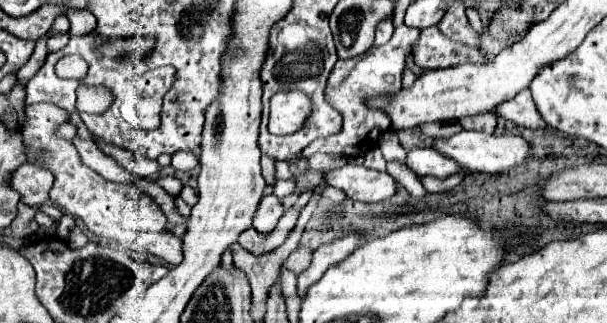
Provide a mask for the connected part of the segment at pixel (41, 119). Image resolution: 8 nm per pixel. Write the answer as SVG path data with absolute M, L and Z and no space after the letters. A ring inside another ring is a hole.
M39 105L39 107L25 107L27 119L21 127L23 145L27 153L27 161L39 167L45 167L55 175L55 185L51 189L51 201L61 207L67 215L79 217L85 227L97 235L111 239L131 251L137 253L151 253L165 259L169 265L179 265L183 259L183 243L171 231L167 231L167 217L163 215L161 207L139 187L123 185L115 181L107 181L97 171L85 167L79 159L77 149L71 141L59 139L55 129L67 121L69 113L59 111L59 107Z

